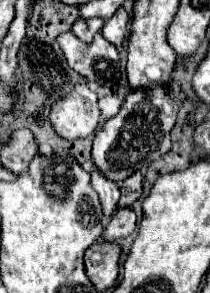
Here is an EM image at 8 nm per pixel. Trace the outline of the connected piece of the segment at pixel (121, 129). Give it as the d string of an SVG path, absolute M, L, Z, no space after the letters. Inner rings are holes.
M156 86L156 90L132 90L120 112L110 118L100 130L96 130L94 136L94 148L92 148L92 160L98 168L100 174L92 174L92 188L98 192L102 210L106 218L112 218L118 210L118 200L120 200L120 190L116 182L126 180L130 174L142 168L144 162L150 162L154 154L158 158L170 150L170 130L176 122L178 106L170 98L168 88ZM108 180L112 182L108 182Z

